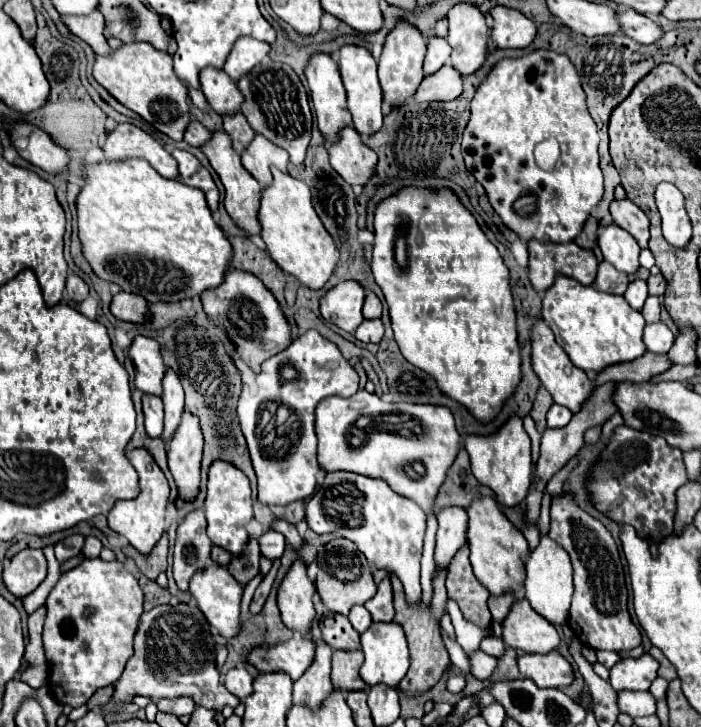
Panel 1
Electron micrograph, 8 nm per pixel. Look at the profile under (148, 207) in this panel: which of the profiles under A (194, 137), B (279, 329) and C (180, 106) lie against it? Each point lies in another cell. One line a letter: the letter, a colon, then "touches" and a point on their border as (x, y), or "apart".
A: apart
B: touches (217, 285)
C: apart

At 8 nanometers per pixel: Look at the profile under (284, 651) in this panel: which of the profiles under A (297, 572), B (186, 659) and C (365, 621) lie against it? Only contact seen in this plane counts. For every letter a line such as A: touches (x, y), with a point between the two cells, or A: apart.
A: touches (300, 634)
B: apart
C: apart

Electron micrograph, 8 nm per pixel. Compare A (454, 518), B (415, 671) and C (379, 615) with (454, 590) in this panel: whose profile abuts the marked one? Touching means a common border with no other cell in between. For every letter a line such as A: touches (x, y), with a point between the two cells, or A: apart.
A: touches (454, 557)
B: touches (445, 586)
C: apart

